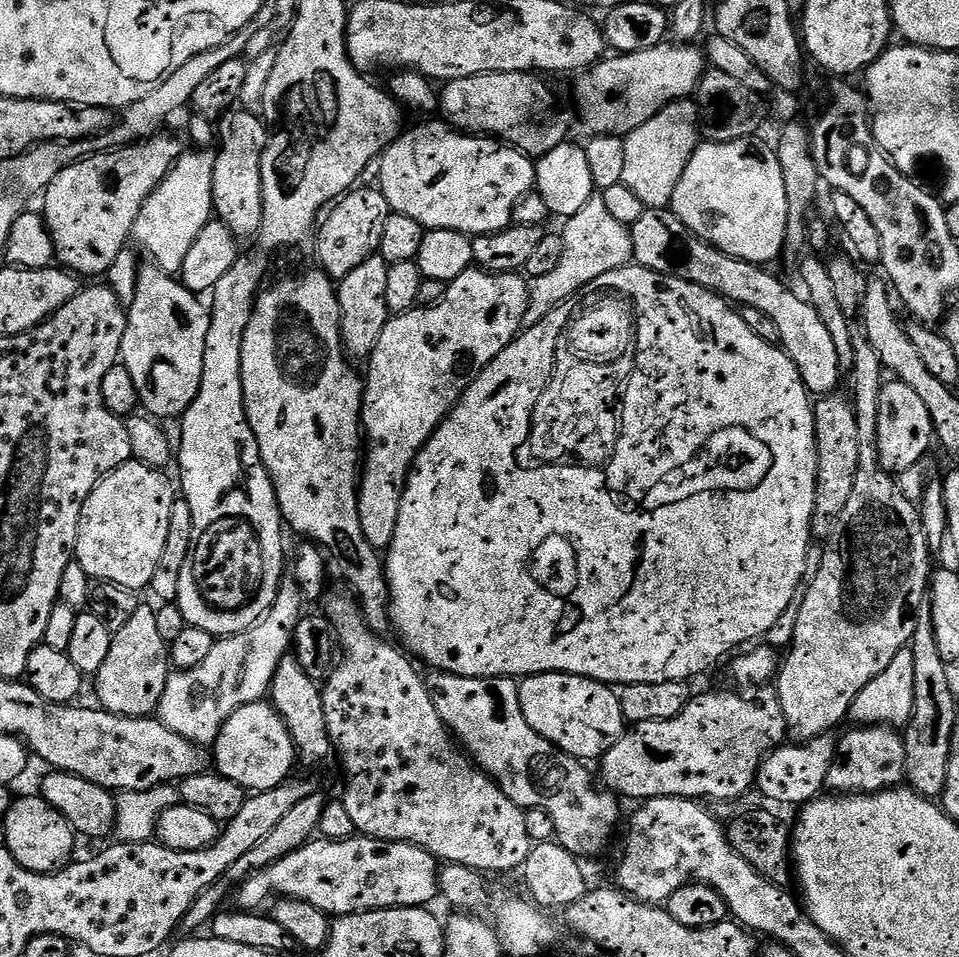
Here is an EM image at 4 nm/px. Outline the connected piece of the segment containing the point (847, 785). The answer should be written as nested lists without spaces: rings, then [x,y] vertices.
[[[856,726],[851,730],[853,732],[842,737],[840,745],[834,748],[834,759],[828,765],[827,787],[836,794],[871,794],[899,785],[905,779],[903,735],[888,726]]]

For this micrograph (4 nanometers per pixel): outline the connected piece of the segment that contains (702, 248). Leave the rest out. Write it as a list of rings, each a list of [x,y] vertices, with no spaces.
[[[644,208],[640,217],[630,226],[632,238],[632,260],[639,267],[653,268],[667,276],[680,276],[691,284],[723,296],[736,306],[753,307],[770,318],[778,326],[779,343],[794,362],[802,382],[813,397],[831,396],[842,381],[839,370],[837,347],[830,338],[819,317],[818,310],[808,298],[799,292],[791,292],[767,267],[747,264],[734,258],[713,244],[695,236],[668,208]]]

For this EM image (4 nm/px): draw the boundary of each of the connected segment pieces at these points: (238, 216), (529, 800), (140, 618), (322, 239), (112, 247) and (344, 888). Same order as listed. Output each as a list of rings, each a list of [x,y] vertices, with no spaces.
[[[233,110],[218,122],[218,147],[215,151],[212,211],[237,238],[255,237],[264,217],[262,206],[261,152],[268,141],[267,125],[254,114]]]
[[[433,671],[431,675],[426,683],[434,710],[438,710],[448,731],[504,791],[506,798],[525,810],[541,808],[549,812],[554,818],[559,843],[577,858],[598,855],[611,842],[620,820],[617,797],[598,786],[594,776],[592,781],[585,761],[561,752],[531,728],[522,714],[519,683],[499,676],[475,680],[449,672]]]
[[[138,606],[122,630],[112,634],[106,662],[94,674],[99,707],[116,716],[152,716],[170,675],[170,644],[158,634],[155,607]]]
[[[353,187],[331,205],[330,211],[323,217],[324,225],[323,220],[319,225],[320,233],[319,228],[315,233],[316,260],[320,263],[317,265],[336,282],[344,280],[354,266],[362,266],[366,258],[379,253],[382,230],[390,215],[388,203],[379,187],[360,187]]]
[[[157,134],[119,150],[85,156],[49,182],[42,196],[42,215],[52,236],[55,259],[67,271],[81,277],[100,278],[116,267],[118,254],[125,251],[124,243],[132,236],[132,227],[146,198],[181,155],[175,138],[164,135]]]
[[[359,834],[348,840],[313,838],[289,856],[283,856],[270,867],[246,877],[235,889],[235,907],[245,912],[254,912],[263,909],[263,904],[267,905],[273,898],[287,898],[306,902],[322,910],[329,918],[349,916],[355,912],[371,912],[377,908],[422,908],[431,905],[431,900],[440,896],[440,870],[441,865],[436,857],[417,844],[375,840],[373,836]]]

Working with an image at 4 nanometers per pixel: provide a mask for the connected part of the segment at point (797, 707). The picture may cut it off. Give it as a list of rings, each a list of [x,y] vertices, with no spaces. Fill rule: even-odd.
[[[853,331],[852,338],[856,365],[850,381],[860,443],[856,455],[858,467],[850,481],[852,489],[849,490],[848,501],[840,512],[840,521],[832,528],[832,541],[816,568],[812,585],[810,580],[803,589],[802,599],[799,601],[800,609],[799,604],[795,609],[797,612],[796,625],[792,628],[792,649],[789,650],[788,657],[783,657],[774,681],[776,696],[782,702],[782,714],[786,718],[787,735],[796,742],[819,741],[831,728],[838,727],[846,720],[851,713],[854,698],[858,698],[860,691],[870,682],[874,682],[874,678],[878,678],[878,674],[882,674],[882,670],[886,670],[890,662],[894,662],[894,654],[901,652],[911,641],[916,617],[909,612],[917,600],[925,596],[925,581],[930,576],[930,567],[927,564],[930,552],[926,547],[928,539],[920,521],[920,509],[904,497],[897,477],[886,472],[878,458],[878,402],[886,372],[864,331]]]

